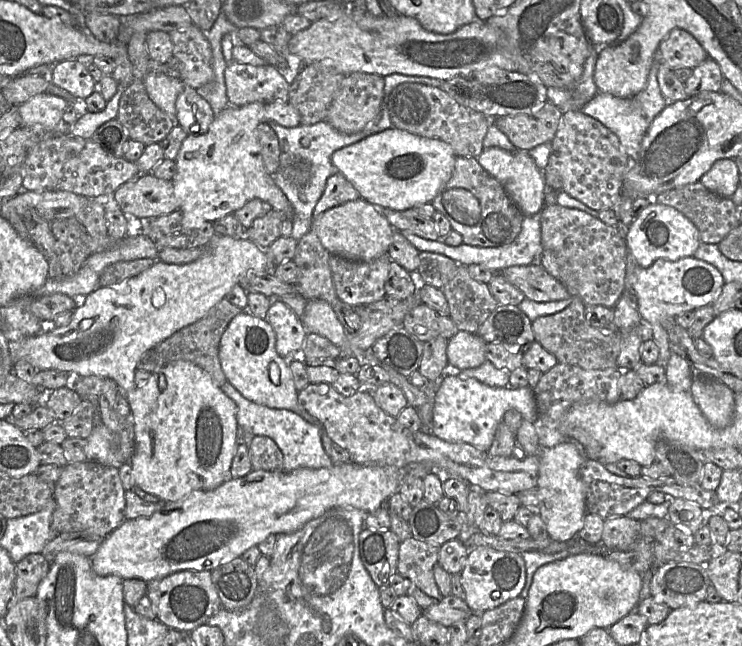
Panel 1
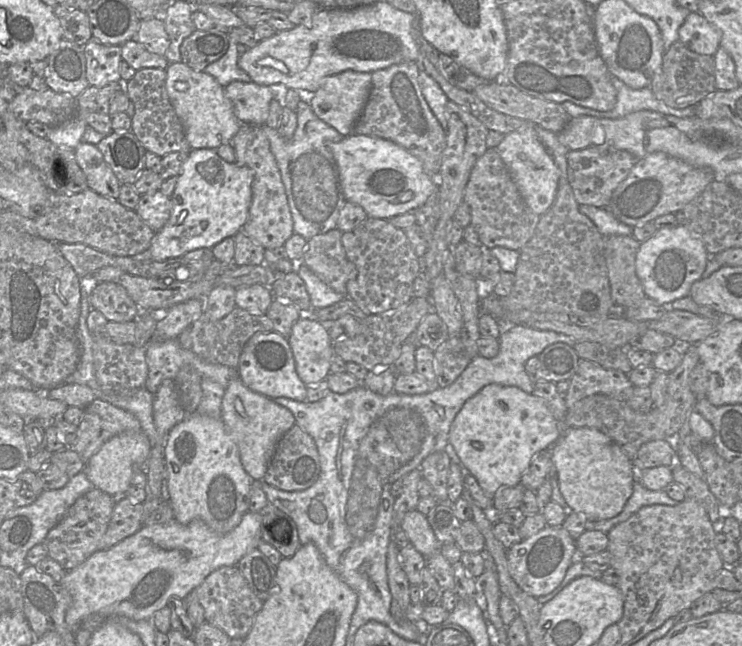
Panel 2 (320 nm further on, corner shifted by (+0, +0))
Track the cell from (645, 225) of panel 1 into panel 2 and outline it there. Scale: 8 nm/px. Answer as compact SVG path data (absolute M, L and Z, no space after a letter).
M679 224L662 227L640 244L635 260L636 274L646 297L660 305L670 304L689 296L692 284L702 278L709 258L702 240L687 227Z

